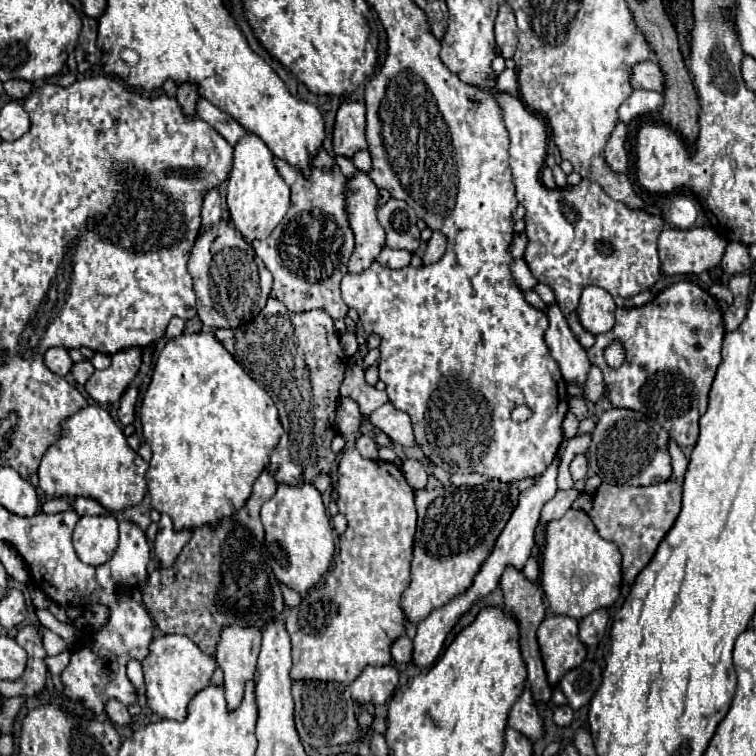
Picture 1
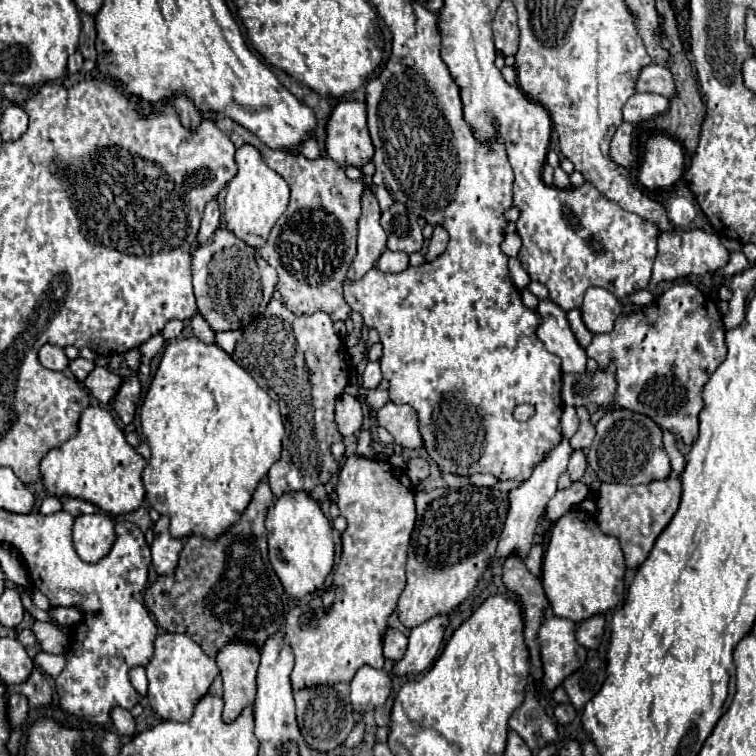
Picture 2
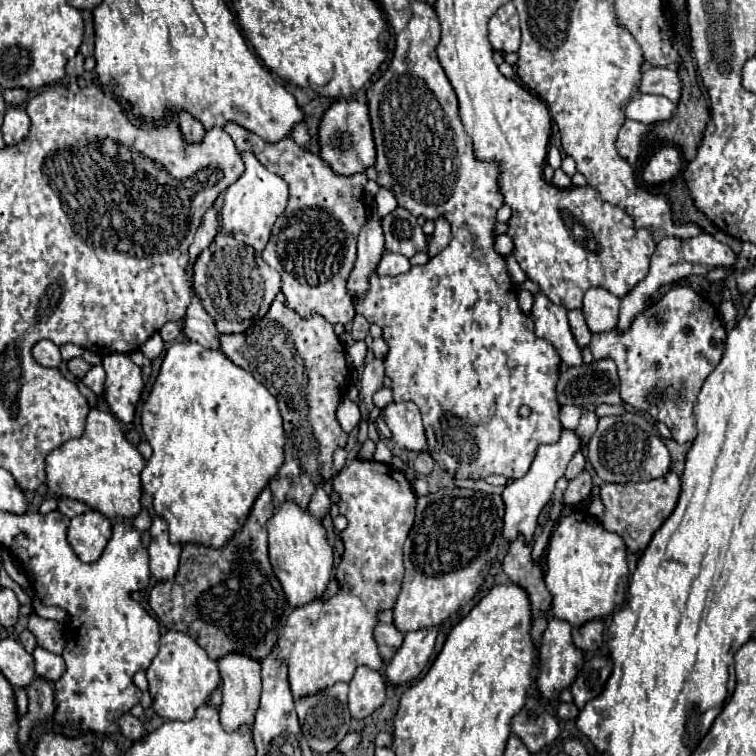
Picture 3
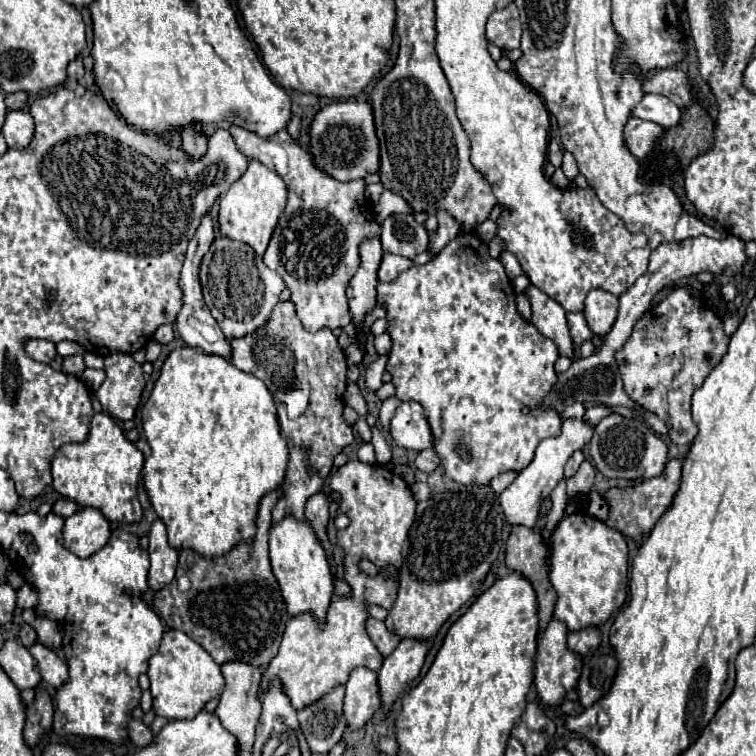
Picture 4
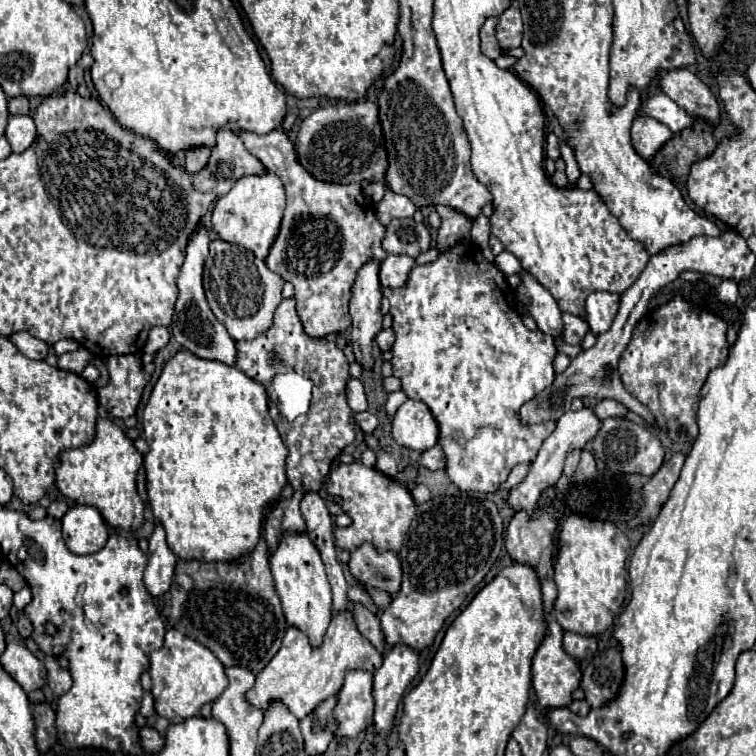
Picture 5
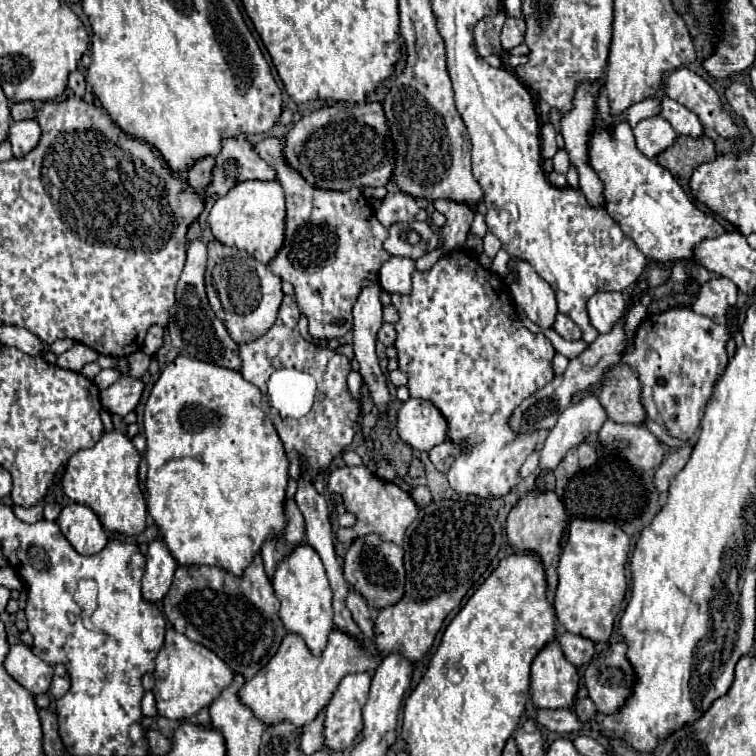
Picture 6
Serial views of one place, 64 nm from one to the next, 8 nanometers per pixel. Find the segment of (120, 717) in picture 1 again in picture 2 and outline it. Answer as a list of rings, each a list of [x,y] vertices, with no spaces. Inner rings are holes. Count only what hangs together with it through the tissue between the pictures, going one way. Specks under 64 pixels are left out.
[[[114,708],[112,710],[112,720],[114,720],[114,726],[120,734],[126,734],[126,736],[134,736],[136,734],[136,722],[134,722],[134,716],[124,710],[124,708]]]

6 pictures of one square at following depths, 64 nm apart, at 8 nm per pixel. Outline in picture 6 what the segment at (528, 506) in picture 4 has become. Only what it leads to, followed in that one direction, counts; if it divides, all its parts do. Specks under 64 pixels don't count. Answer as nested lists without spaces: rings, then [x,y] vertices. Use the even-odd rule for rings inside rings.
[[[588,394],[578,404],[568,406],[544,442],[540,452],[540,468],[556,470],[564,454],[580,444],[580,440],[586,440],[590,434],[598,432],[606,420],[608,414],[596,394]]]

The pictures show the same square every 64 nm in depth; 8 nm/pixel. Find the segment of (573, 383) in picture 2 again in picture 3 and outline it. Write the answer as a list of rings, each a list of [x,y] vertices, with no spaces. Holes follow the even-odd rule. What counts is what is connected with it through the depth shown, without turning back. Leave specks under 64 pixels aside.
[[[610,358],[592,364],[572,366],[560,374],[556,386],[558,404],[624,404],[620,398],[620,382],[616,364]]]

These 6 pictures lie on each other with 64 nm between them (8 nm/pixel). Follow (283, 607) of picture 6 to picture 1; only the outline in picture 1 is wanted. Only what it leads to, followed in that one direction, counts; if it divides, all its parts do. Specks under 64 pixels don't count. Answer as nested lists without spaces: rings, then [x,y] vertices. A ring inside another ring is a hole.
[[[308,482],[302,486],[278,486],[276,494],[262,506],[262,524],[266,530],[268,562],[276,578],[300,594],[314,588],[328,572],[334,556],[332,526],[324,512],[320,492]]]

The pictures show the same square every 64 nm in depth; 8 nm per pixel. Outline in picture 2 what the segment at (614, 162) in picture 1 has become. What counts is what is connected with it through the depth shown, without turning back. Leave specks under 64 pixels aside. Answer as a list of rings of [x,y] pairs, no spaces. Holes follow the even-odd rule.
[[[624,122],[616,130],[616,134],[612,138],[612,144],[610,144],[610,154],[616,160],[616,164],[630,166],[634,162],[632,144],[634,144],[634,124]]]

